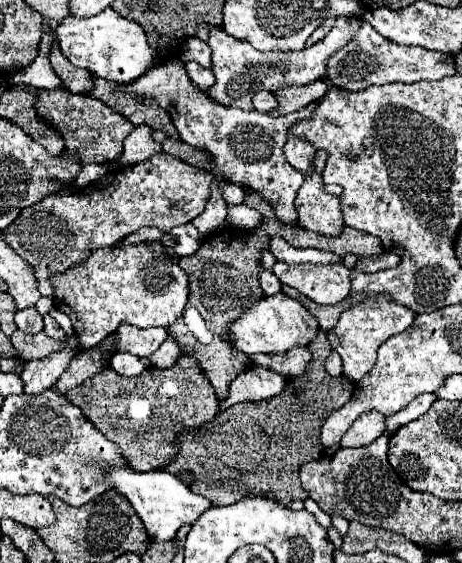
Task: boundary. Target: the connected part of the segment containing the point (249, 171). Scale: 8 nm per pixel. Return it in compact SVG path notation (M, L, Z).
M167 62L153 70L149 70L145 76L141 76L137 82L127 86L125 94L135 94L141 98L155 100L163 110L169 112L171 122L175 124L179 138L195 146L199 150L205 150L213 162L213 186L209 202L205 204L205 210L193 220L193 226L203 234L211 234L217 226L221 226L227 218L227 202L223 200L221 184L231 182L243 190L255 190L267 204L273 206L275 216L289 226L301 226L297 210L293 206L295 194L299 186L303 184L303 174L297 172L283 156L283 146L287 142L287 132L295 124L313 118L313 106L317 102L305 106L301 112L293 112L287 116L269 116L261 114L257 110L239 110L239 108L227 108L223 104L213 102L207 98L205 92L197 90L191 80L187 78L187 72L183 68L183 62Z

